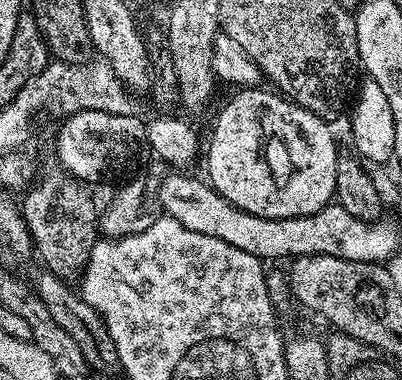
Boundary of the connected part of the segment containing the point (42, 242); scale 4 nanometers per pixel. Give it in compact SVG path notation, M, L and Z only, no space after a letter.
M53 167L41 181L40 178L33 180L30 188L23 194L25 195L24 201L22 200L24 222L32 236L35 252L44 260L43 268L69 283L84 276L90 251L98 240L98 207L96 209L96 201L92 198L92 189L93 186L89 182L79 181L71 173L59 167Z

